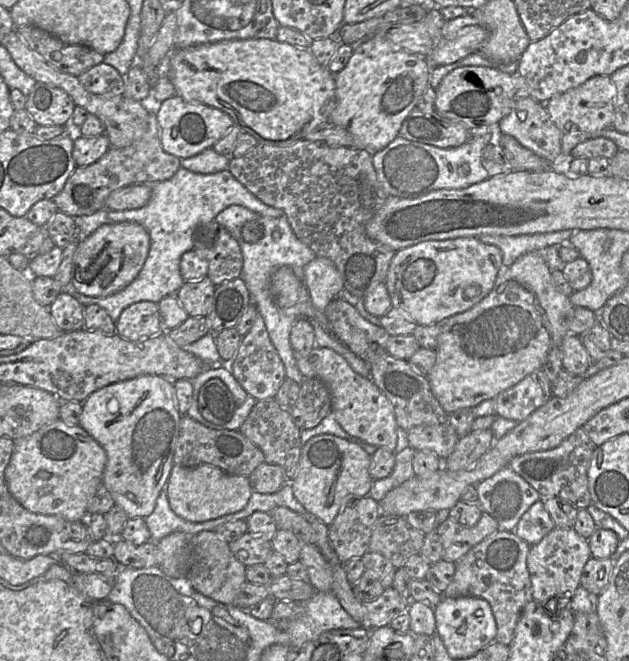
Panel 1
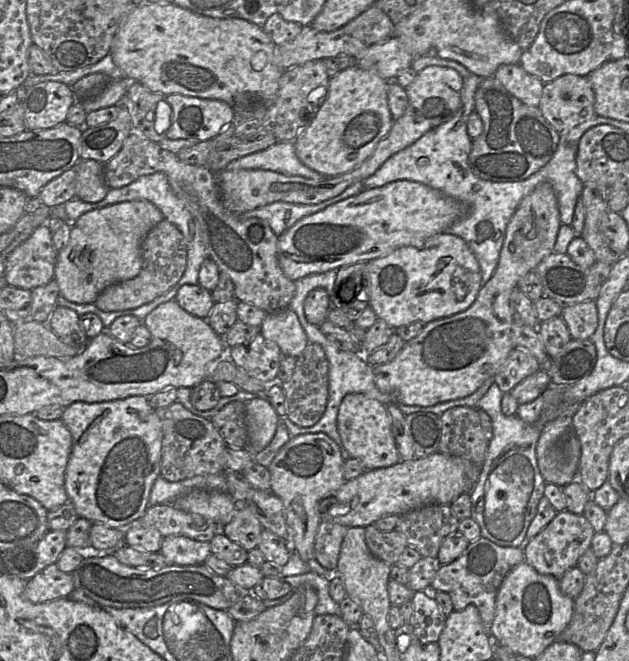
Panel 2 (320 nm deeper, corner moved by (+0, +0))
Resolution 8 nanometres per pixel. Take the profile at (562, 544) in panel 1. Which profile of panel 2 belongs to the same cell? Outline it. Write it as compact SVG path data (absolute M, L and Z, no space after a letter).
M567 510L557 512L550 523L526 544L523 549L524 561L538 573L559 579L566 571L577 566L580 557L591 547L595 533L583 514Z

